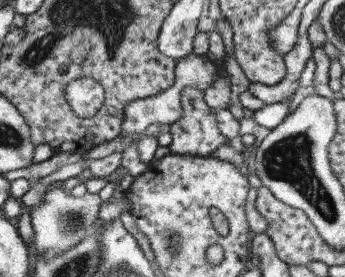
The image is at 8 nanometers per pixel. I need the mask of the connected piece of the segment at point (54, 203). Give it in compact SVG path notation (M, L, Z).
M64 188L46 191L41 204L26 208L31 213L31 225L34 231L35 248L41 256L61 256L63 252L71 250L75 244L83 242L95 230L93 224L98 219L101 211L102 200L98 194L85 193L76 198L69 194Z

